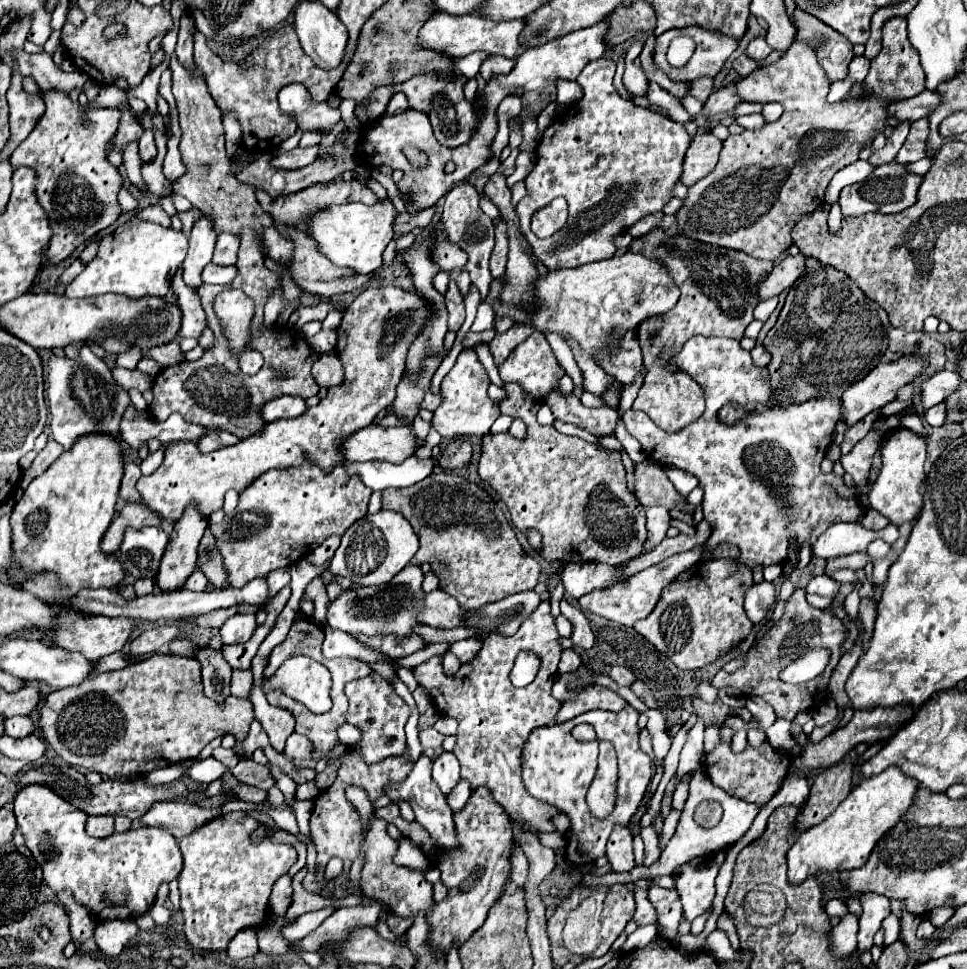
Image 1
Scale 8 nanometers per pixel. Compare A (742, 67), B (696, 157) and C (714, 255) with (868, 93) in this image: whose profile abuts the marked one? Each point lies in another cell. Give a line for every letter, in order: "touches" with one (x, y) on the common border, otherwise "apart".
A: touches (750, 72)
B: touches (712, 170)
C: touches (718, 246)

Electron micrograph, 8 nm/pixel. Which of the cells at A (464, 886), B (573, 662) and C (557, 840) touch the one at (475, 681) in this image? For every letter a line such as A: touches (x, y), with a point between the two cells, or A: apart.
A: touches (493, 799)
B: touches (559, 661)
C: touches (545, 831)

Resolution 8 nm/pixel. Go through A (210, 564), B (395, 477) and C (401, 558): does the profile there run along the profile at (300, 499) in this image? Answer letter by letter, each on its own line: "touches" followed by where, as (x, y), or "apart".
A: touches (220, 556)
B: touches (356, 476)
C: touches (351, 524)

